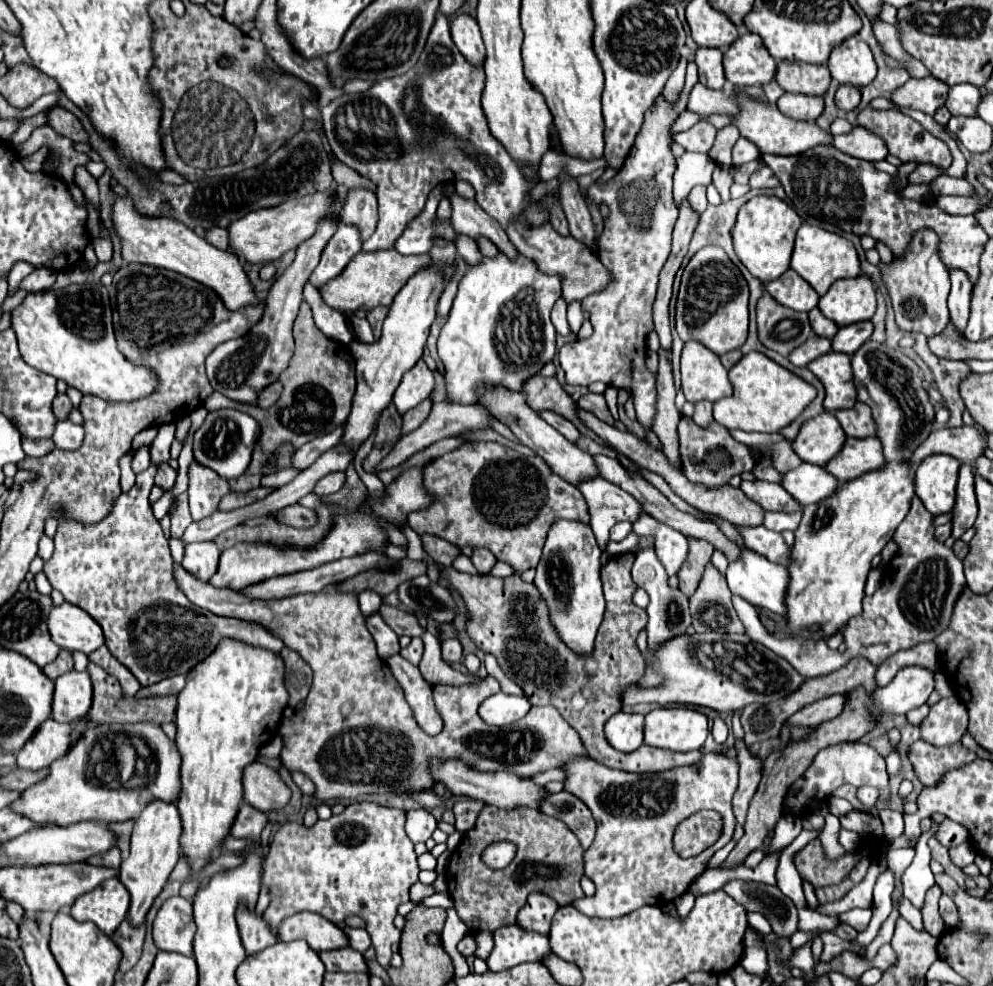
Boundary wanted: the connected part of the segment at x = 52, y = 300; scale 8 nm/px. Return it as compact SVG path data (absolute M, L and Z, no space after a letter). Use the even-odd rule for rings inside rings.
M101 283L61 289L61 305L59 289L27 293L23 303L11 313L11 329L19 339L19 351L27 365L65 379L69 387L79 389L83 395L91 393L107 401L135 401L157 387L157 379L149 369L131 365L119 353L111 325L109 295Z

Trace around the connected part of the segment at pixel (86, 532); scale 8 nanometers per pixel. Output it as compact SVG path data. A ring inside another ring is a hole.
M175 423L161 425L151 443L149 469L137 475L137 483L129 493L121 493L113 501L113 511L101 523L77 523L65 511L57 511L61 519L53 537L55 551L43 567L53 589L61 591L67 603L85 609L103 627L105 645L143 687L173 675L185 675L217 647L221 637L235 637L275 653L285 647L277 635L269 635L257 623L233 625L229 617L201 617L199 607L185 601L181 591L173 591L177 587L173 581L173 559L149 503L155 465L169 461L173 439Z

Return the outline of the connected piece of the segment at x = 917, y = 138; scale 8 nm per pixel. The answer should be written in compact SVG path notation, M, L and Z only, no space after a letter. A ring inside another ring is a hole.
M867 107L857 115L857 125L871 131L871 133L875 133L875 135L879 135L885 141L889 153L895 155L897 159L901 159L903 163L907 163L907 161L915 161L917 165L931 163L931 165L935 165L939 169L947 169L951 165L949 147L941 139L933 137L927 129L923 129L921 123L917 123L915 119L911 119L909 115L905 115L905 113L897 111L897 109L875 111L875 109Z

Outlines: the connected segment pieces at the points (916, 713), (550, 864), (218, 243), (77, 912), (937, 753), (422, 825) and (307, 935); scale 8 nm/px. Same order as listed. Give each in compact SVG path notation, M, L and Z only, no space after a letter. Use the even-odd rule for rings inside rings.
M926 703L917 709L911 710L907 713L906 717L910 724L919 725L921 721L928 715L930 711L930 706Z
M487 805L479 815L477 825L469 833L463 835L461 843L451 853L451 861L445 869L447 889L449 889L449 895L455 903L457 915L469 927L471 933L495 931L503 925L513 923L513 919L517 917L517 911L525 905L527 895L535 889L549 893L559 905L571 905L575 899L585 897L585 893L579 885L581 877L583 877L583 849L581 849L577 837L571 833L571 829L563 821L553 819L553 817L541 813L539 809L531 809L531 807L515 807L513 811L501 811L499 807ZM493 841L513 841L517 845L515 861L501 871L493 871L493 869L485 867L481 861L483 849Z
M209 227L209 231L205 231L205 239L215 245L217 249L223 249L223 251L229 251L229 245L227 245L227 231L221 229L221 227Z
M113 877L87 895L81 895L73 903L71 915L77 921L93 921L105 935L113 935L113 931L125 919L129 905L129 891L117 877Z
M915 741L909 747L907 757L913 761L913 771L923 787L935 787L935 783L939 783L945 771L951 771L951 767L961 767L967 761L971 763L975 759L973 753L967 753L961 747L935 749L933 745L923 741Z
M425 809L407 811L405 831L413 843L425 843L431 837L431 833L435 831L435 827L437 827L437 821L429 811L425 811Z
M297 913L285 919L279 927L281 941L307 941L315 951L329 951L339 947L349 947L349 937L341 927L329 923L317 913Z

